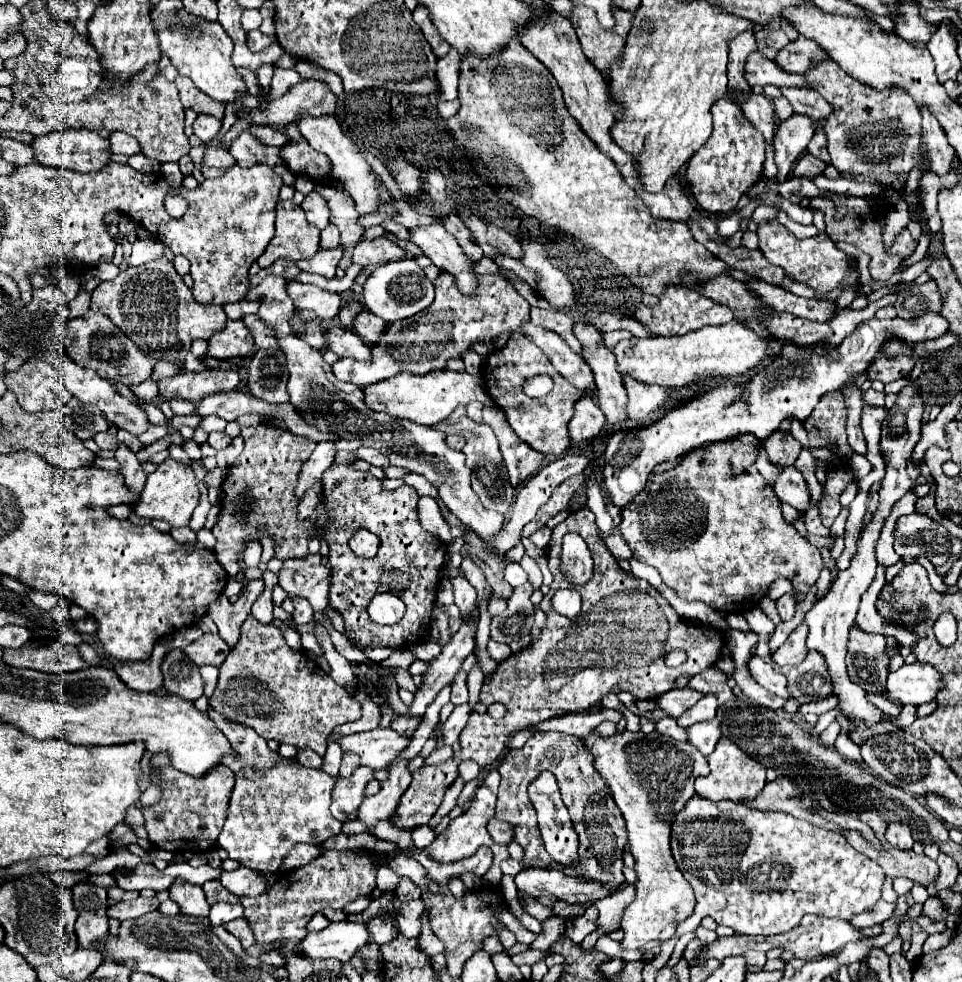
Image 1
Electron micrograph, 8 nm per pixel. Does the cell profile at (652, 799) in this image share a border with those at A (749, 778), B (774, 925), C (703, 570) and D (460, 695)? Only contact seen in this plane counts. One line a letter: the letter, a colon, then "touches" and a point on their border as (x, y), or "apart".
A: touches (701, 775)
B: touches (678, 867)
C: apart
D: apart

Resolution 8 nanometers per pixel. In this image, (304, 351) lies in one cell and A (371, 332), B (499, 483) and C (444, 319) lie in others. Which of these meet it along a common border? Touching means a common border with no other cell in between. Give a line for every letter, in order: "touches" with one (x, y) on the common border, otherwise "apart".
A: apart
B: touches (474, 490)
C: touches (343, 380)

